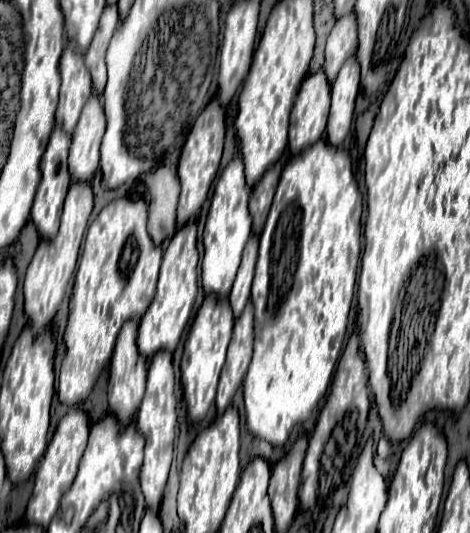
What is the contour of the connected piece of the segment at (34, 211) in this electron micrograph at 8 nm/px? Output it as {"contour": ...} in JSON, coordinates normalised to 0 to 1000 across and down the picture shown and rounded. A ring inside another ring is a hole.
{"contour":[[[121,231],[113,238],[113,250],[104,257],[104,268],[100,268],[100,280],[87,295],[87,343],[79,351],[79,362],[74,362],[74,377],[70,377],[70,388],[66,388],[66,415],[74,418],[79,433],[87,445],[104,448],[113,445],[113,437],[121,437],[121,422],[126,422],[126,407],[130,407],[130,388],[134,388],[134,373],[138,373],[138,362],[143,362],[143,351],[151,343],[151,328],[147,328],[147,317],[143,317],[143,280],[147,280],[147,268],[151,268],[151,257],[130,242],[130,235]]]}

